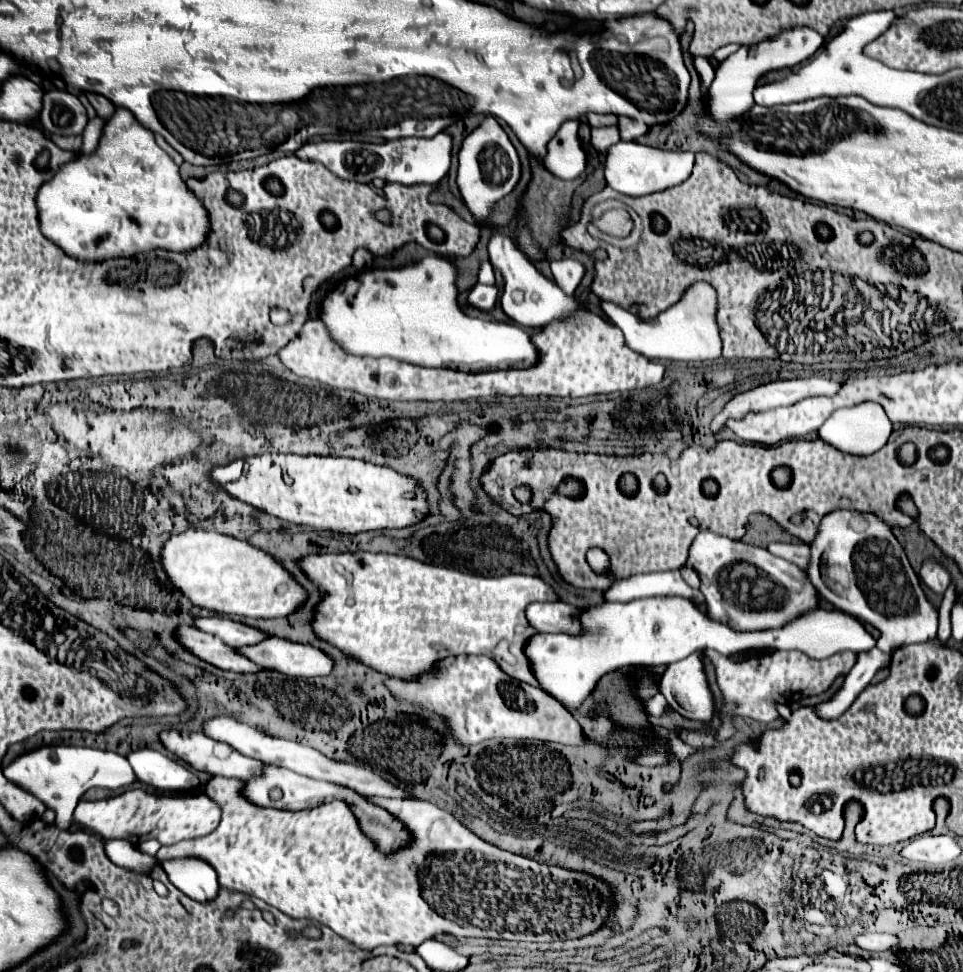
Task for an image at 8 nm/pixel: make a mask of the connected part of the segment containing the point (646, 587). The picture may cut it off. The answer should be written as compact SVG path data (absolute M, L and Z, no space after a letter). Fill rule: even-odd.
M663 571L663 573L639 573L631 577L613 579L611 586L604 591L609 602L629 602L653 595L679 595L691 599L693 603L703 603L703 595L699 589L691 589L679 571Z

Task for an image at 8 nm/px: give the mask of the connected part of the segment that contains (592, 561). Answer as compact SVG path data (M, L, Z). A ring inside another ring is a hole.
M591 549L587 553L587 563L598 574L607 573L607 575L611 575L611 563L609 563L609 557L605 555L605 551Z

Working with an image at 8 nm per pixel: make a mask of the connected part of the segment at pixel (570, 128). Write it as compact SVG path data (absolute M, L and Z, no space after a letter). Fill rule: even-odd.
M571 119L559 127L555 137L547 143L545 165L553 175L565 181L577 179L587 165L587 153L583 151L581 140L577 137L577 127L579 121Z

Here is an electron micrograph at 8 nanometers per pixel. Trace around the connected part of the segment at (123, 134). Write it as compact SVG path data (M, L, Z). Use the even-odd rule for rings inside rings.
M121 107L105 123L97 151L93 155L81 155L77 161L63 165L59 173L39 189L37 209L43 235L79 261L131 257L139 251L151 249L191 251L209 235L207 209L187 189L179 175L179 167L155 143L153 133L131 117L131 111Z

